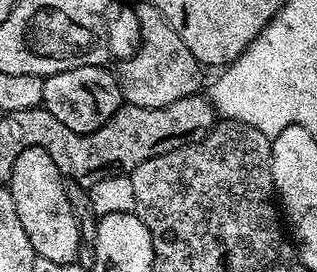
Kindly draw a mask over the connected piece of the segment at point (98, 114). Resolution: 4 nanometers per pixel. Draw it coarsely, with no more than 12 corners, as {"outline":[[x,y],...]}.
{"outline":[[71,68],[43,81],[41,106],[90,134],[123,105],[116,73]]}

